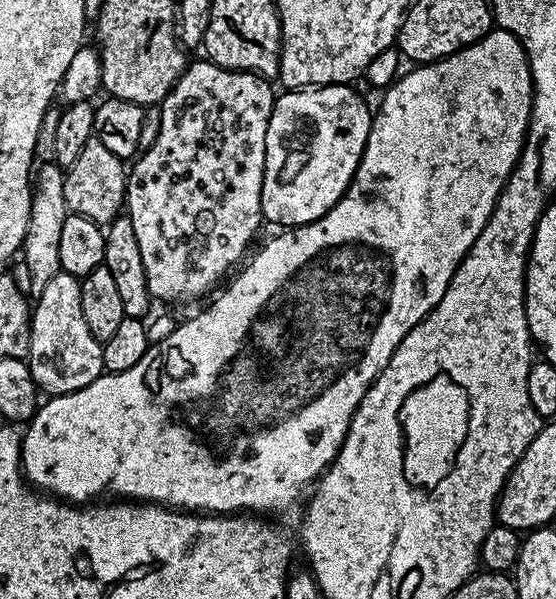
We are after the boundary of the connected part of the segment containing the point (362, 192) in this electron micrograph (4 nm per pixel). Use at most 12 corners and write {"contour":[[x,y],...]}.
{"contour":[[491,29],[383,93],[329,212],[128,372],[31,487],[278,514],[518,164]]}

